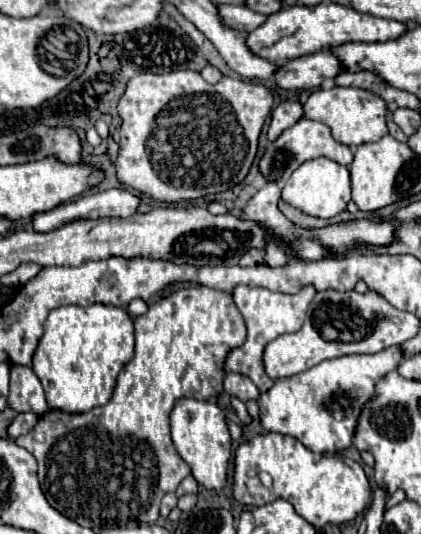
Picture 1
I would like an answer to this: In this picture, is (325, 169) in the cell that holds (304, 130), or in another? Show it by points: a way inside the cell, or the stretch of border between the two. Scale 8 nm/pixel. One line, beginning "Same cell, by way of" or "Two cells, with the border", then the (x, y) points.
Two cells, with the border (281, 187), (285, 185), (292, 172), (298, 166), (301, 166), (308, 160), (314, 160), (314, 158), (326, 157), (342, 166), (348, 167)

